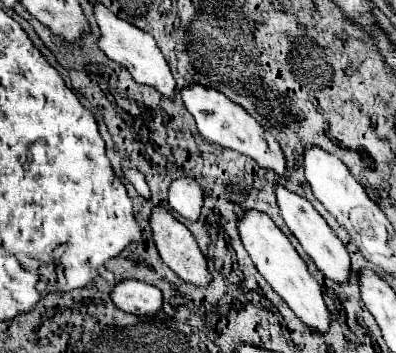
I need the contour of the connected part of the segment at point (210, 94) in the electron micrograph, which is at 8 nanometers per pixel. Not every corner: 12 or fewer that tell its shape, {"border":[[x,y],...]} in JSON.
{"border":[[200,82],[180,94],[208,142],[280,176],[278,142],[240,104]]}

